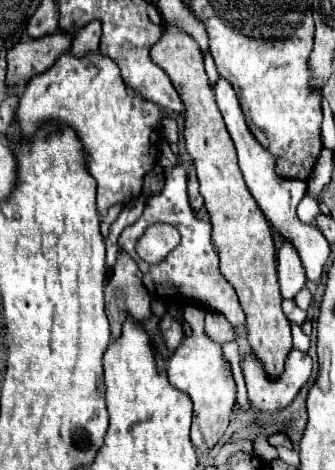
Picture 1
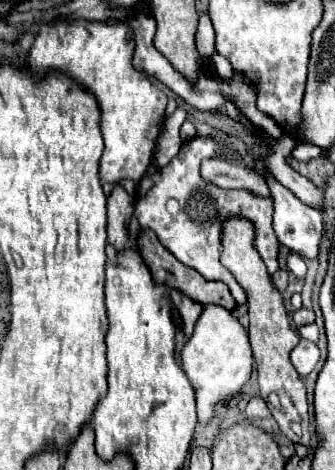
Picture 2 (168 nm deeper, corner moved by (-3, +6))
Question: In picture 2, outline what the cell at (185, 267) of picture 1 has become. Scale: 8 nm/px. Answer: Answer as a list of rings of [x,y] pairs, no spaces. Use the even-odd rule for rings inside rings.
[[[194,138],[182,146],[178,156],[170,160],[164,168],[160,168],[152,178],[146,178],[138,184],[138,194],[136,194],[136,206],[134,206],[134,216],[140,222],[142,230],[152,230],[162,246],[170,250],[182,264],[194,268],[200,272],[206,280],[220,280],[224,282],[236,304],[242,306],[246,302],[244,290],[238,286],[234,276],[220,264],[220,228],[224,218],[236,214],[252,220],[256,228],[256,249],[267,267],[270,274],[278,270],[278,246],[280,242],[276,240],[276,234],[272,230],[272,200],[256,196],[248,190],[222,190],[212,184],[206,184],[200,178],[200,162],[202,158],[212,158],[218,154],[220,148],[214,140],[210,138]],[[170,198],[176,198],[180,204],[180,212],[176,216],[170,216],[166,210],[166,202]]]

